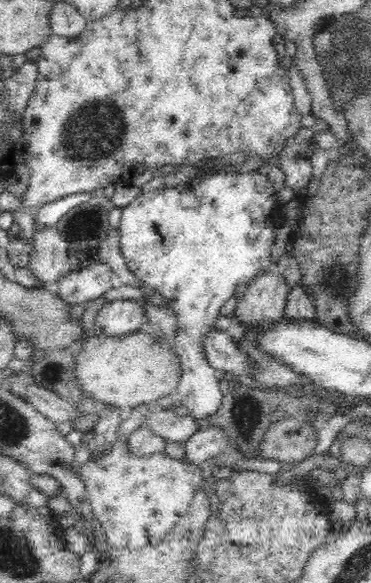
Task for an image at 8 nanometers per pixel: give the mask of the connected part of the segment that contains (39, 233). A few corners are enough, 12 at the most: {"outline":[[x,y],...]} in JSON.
{"outline":[[36,225],[30,265],[55,287],[68,260],[68,242],[55,226]]}

